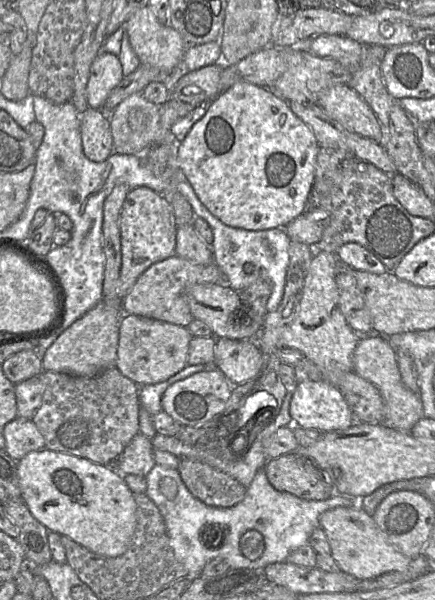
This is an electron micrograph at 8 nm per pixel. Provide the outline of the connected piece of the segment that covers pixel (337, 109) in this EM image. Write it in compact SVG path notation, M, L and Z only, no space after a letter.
M338 84L327 89L317 105L348 131L378 143L381 140L381 125L375 113L348 85Z

